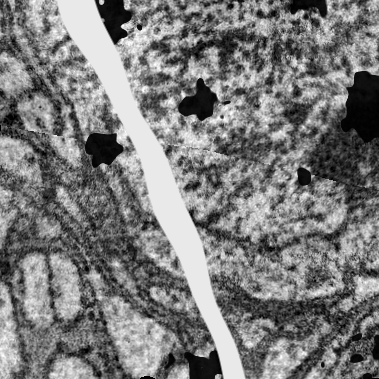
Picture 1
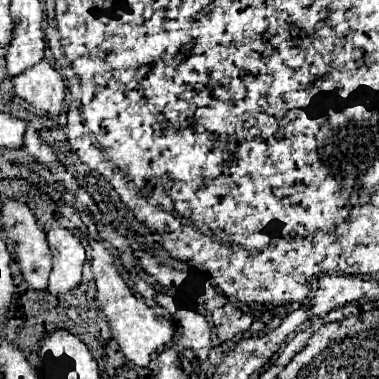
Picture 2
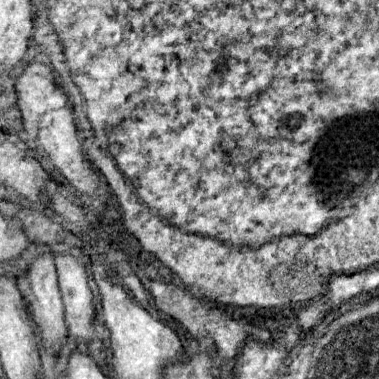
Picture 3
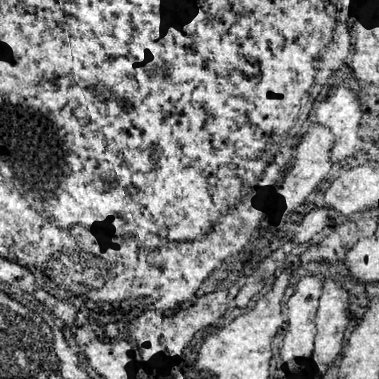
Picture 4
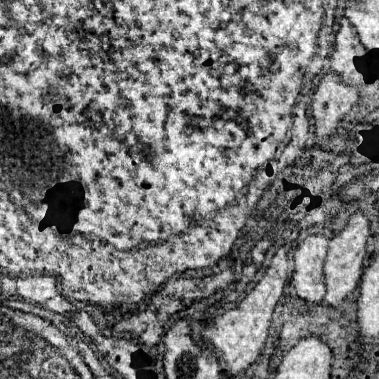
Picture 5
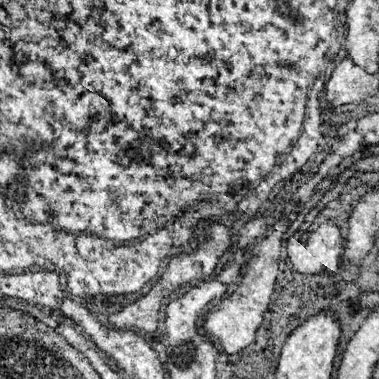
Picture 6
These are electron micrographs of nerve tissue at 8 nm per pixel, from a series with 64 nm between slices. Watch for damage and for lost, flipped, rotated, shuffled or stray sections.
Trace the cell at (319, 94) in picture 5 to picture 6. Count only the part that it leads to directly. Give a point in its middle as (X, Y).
(348, 85)

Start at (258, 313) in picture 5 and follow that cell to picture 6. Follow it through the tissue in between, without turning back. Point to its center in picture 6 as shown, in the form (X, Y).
(233, 321)

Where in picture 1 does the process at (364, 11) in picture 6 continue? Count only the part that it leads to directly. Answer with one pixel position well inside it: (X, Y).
(12, 77)

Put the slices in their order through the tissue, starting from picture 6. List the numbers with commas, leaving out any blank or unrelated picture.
6, 2, 5, 1, 3, 4

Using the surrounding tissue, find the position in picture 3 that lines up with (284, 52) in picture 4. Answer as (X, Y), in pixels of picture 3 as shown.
(97, 45)

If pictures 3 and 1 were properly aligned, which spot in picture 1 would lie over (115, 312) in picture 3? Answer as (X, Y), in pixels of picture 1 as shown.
(114, 318)

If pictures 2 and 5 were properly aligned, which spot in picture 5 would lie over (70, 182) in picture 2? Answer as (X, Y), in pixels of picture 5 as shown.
(308, 182)

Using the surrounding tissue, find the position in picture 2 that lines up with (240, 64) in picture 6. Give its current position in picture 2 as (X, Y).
(146, 58)

